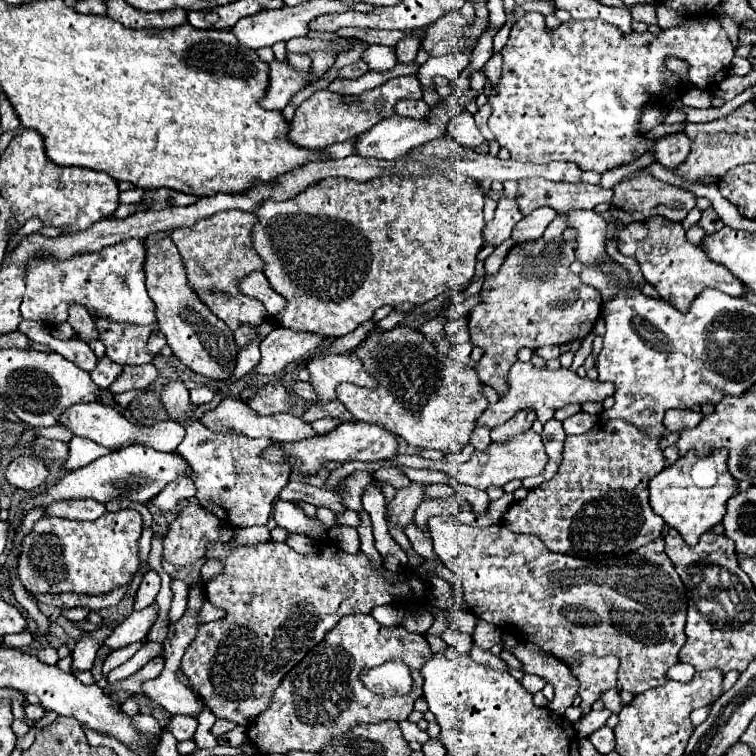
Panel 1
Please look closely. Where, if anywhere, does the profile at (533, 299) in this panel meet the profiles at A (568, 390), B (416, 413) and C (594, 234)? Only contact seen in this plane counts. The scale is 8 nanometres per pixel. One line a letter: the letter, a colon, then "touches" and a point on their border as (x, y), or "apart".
A: touches (507, 380)
B: touches (478, 375)
C: touches (574, 249)

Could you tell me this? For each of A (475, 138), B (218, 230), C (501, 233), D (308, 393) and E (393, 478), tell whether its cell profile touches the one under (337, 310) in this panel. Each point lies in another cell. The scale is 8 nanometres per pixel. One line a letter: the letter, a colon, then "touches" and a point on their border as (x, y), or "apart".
A: touches (454, 139)
B: touches (253, 244)
C: touches (481, 235)
D: apart
E: apart

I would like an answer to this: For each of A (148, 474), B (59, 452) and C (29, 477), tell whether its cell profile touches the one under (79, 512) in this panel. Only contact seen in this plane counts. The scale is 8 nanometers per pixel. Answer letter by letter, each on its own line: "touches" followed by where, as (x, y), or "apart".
A: touches (75, 498)
B: apart
C: apart

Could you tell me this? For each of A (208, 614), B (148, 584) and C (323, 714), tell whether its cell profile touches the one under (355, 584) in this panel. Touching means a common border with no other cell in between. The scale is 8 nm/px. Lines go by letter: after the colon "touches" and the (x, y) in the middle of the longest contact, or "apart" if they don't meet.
A: touches (217, 607)
B: apart
C: touches (303, 658)

